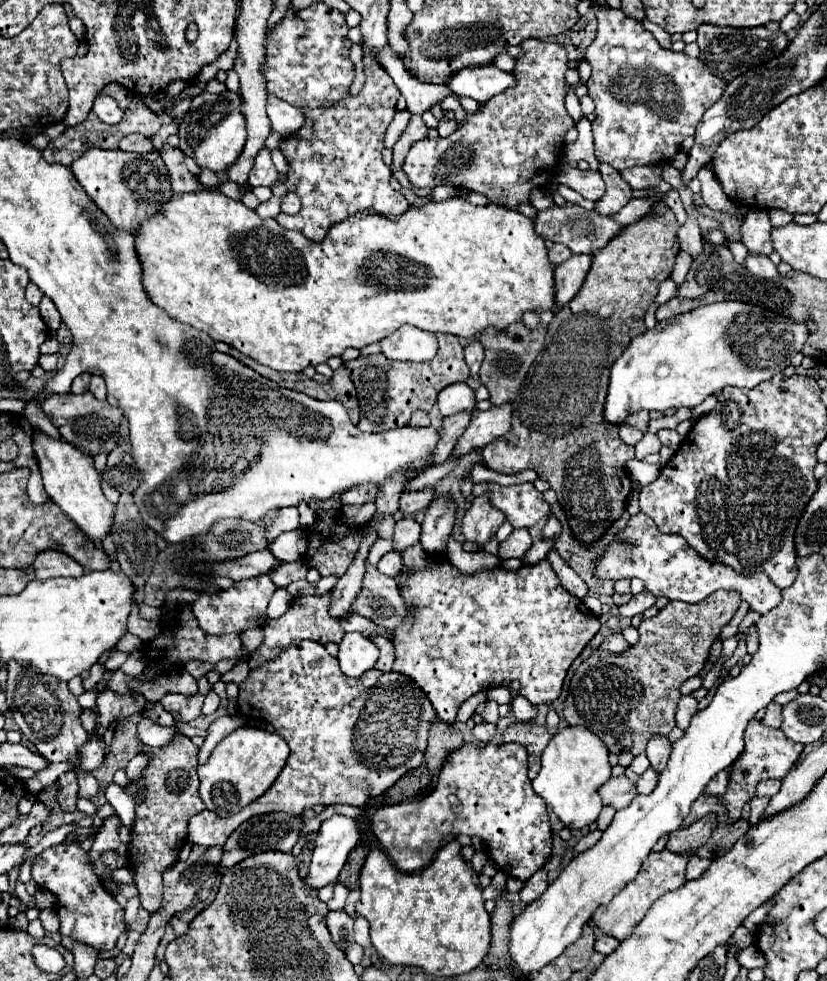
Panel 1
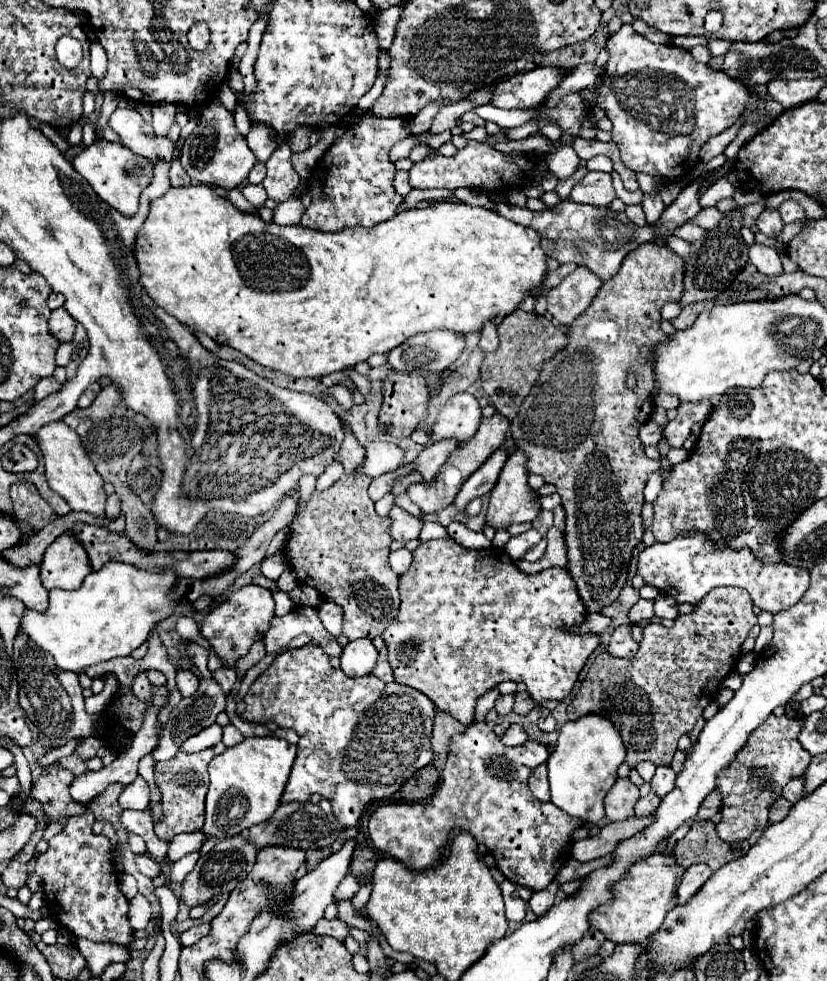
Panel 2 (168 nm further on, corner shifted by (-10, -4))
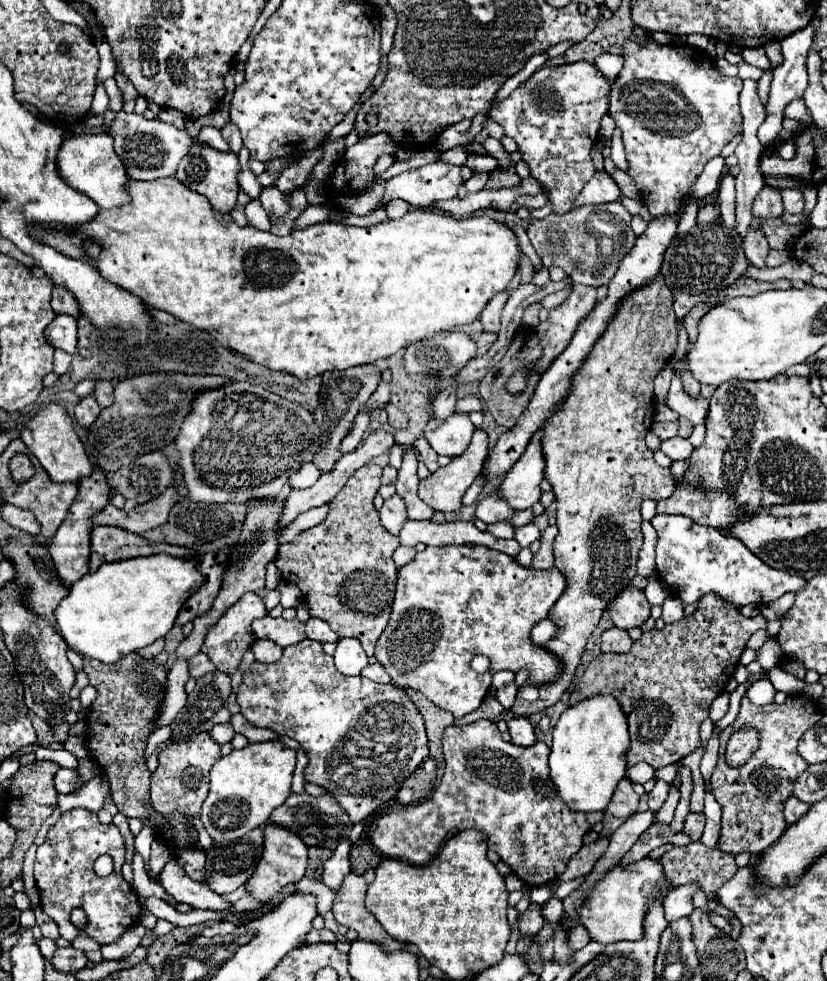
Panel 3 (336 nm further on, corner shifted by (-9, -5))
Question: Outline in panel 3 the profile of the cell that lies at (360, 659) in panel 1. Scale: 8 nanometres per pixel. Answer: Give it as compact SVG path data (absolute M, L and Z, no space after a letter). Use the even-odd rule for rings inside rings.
M340 638L334 652L334 664L344 676L358 676L360 670L368 666L368 656L358 640Z

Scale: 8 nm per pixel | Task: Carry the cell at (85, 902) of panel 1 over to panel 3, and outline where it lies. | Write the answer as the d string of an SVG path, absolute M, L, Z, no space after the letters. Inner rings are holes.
M82 808L70 810L70 812L62 814L62 818L56 822L54 828L48 830L46 842L42 846L38 846L36 864L34 864L34 878L36 878L36 886L40 888L38 890L40 892L40 906L58 924L62 938L74 940L82 932L80 928L76 928L70 922L70 912L74 908L82 908L86 912L88 922L84 926L84 932L90 938L94 938L98 944L112 944L112 942L116 942L126 932L126 928L140 918L142 908L140 908L136 892L122 878L122 872L120 872L122 864L124 864L124 838L122 838L122 834L118 832L118 828L114 824L108 824L108 826L100 824L98 816L94 812L90 812L90 810L82 810ZM102 854L110 854L112 860L114 860L114 872L110 876L106 876L106 878L100 878L94 872L94 862Z

